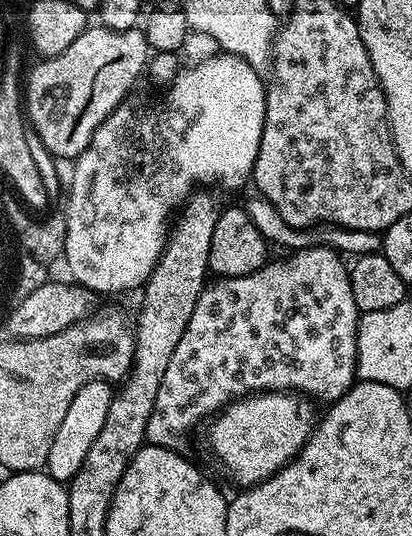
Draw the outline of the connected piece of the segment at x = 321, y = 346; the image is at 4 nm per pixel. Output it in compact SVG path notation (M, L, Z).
M325 245L298 249L288 256L286 261L270 260L251 275L217 277L206 284L183 331L183 339L179 339L179 347L175 347L171 363L167 363L159 395L155 399L155 411L151 411L151 419L147 423L145 440L148 444L177 449L177 440L187 436L196 427L197 421L204 422L238 397L262 391L296 391L313 399L322 397L325 403L332 403L358 380L359 314L355 295L351 295L346 258Z

